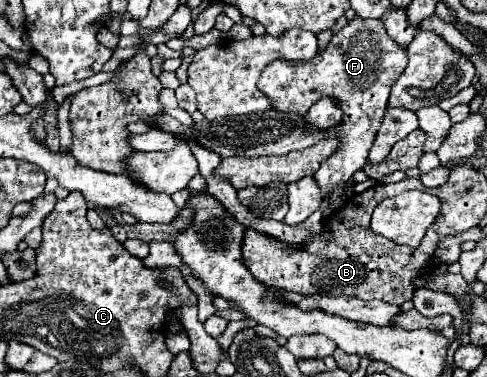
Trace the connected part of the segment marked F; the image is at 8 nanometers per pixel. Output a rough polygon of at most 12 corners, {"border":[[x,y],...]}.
{"border":[[355,16],[311,62],[277,60],[257,86],[273,110],[343,110],[325,196],[363,168],[407,48]]}

